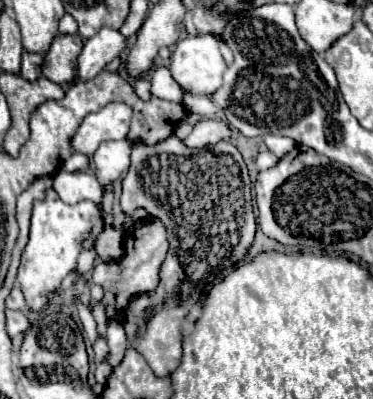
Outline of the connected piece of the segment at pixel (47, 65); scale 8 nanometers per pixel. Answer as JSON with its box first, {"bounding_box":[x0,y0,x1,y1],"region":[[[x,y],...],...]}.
{"bounding_box":[42,35,82,83],"region":[[[56,35],[50,49],[44,53],[42,75],[54,83],[70,83],[76,79],[76,57],[82,49],[80,35]]]}

